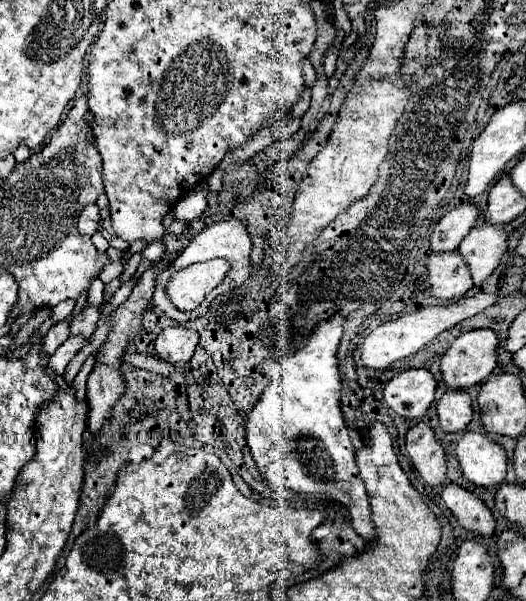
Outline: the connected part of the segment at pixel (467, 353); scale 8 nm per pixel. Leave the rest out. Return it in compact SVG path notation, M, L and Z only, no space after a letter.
M482 328L482 330L470 330L462 336L458 336L454 340L454 344L450 346L450 350L442 356L442 376L444 382L454 388L454 390L466 390L478 382L482 382L498 364L498 332L490 330L490 328Z

